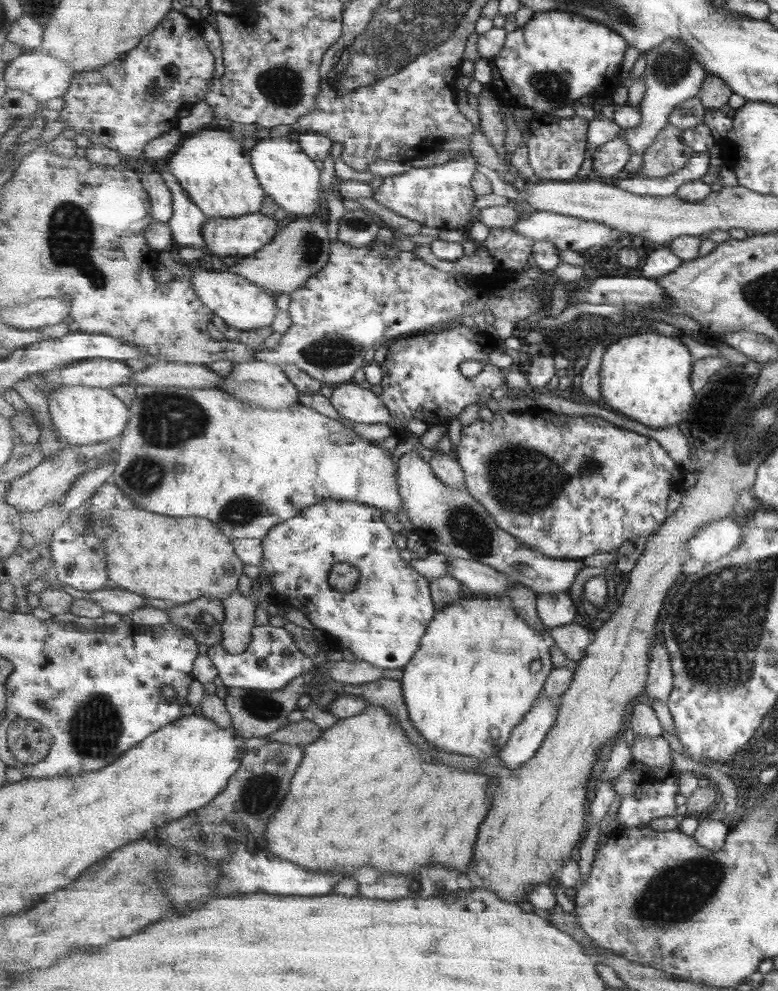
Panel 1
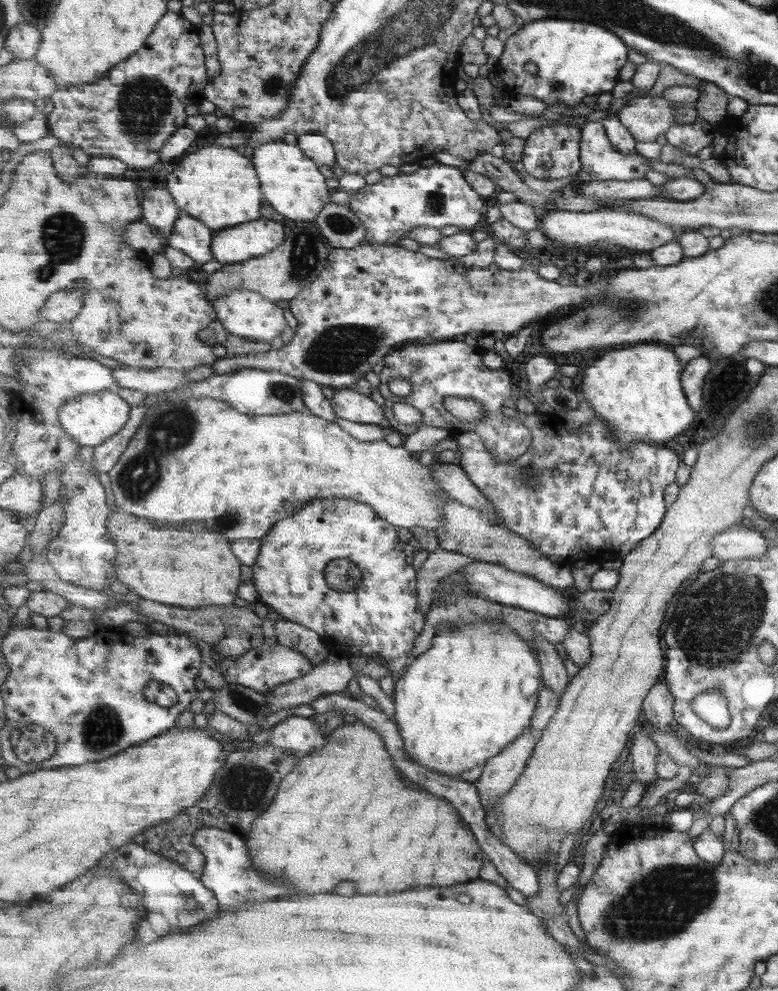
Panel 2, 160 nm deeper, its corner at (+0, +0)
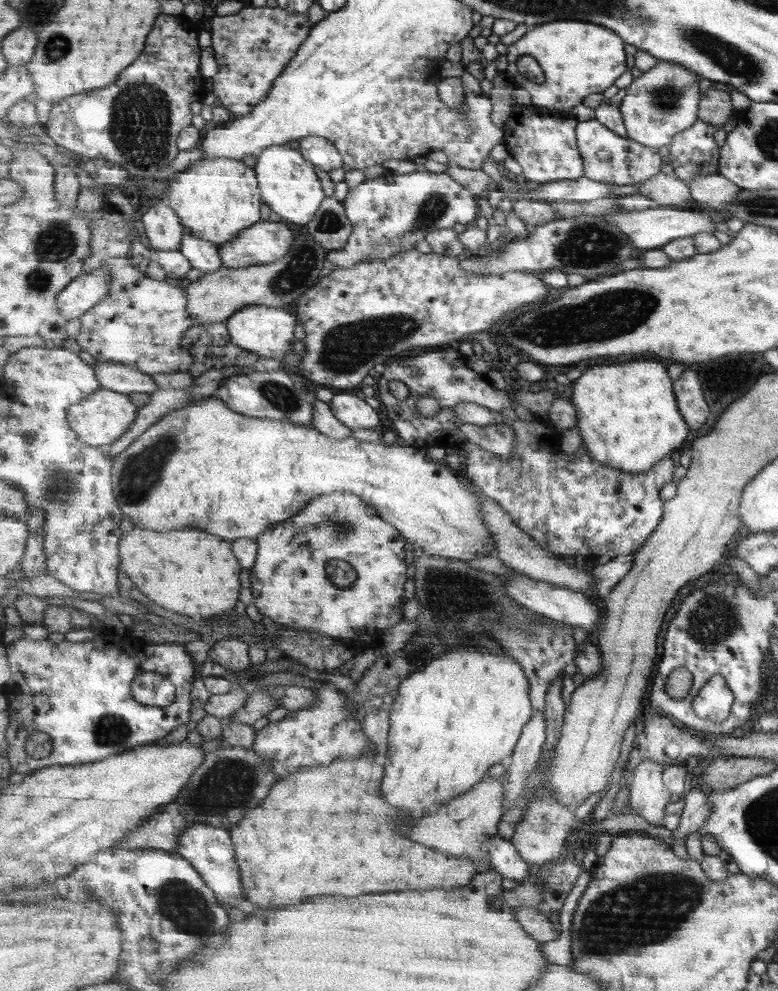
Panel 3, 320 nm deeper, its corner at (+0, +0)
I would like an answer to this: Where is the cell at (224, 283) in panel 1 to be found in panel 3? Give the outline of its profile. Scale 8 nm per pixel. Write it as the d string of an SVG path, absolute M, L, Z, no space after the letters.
M254 304L234 314L226 325L230 332L231 341L237 346L263 358L274 358L281 361L287 352L293 350L295 328L298 323L300 322L293 311Z

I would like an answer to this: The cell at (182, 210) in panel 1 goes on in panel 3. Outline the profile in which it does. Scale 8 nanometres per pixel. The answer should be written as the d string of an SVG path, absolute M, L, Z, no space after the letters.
M188 232L184 234L180 250L189 259L192 268L203 272L204 275L217 272L224 266L219 246Z

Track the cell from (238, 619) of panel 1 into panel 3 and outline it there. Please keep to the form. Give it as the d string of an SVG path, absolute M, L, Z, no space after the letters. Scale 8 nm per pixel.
M221 640L211 648L213 662L226 670L243 675L252 665L249 658L249 645L240 640Z

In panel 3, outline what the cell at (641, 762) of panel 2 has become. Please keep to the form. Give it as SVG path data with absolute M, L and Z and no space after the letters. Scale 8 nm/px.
M647 759L635 769L630 785L632 792L630 810L657 828L666 826L665 810L671 800L671 792L664 783L664 770L663 765Z

